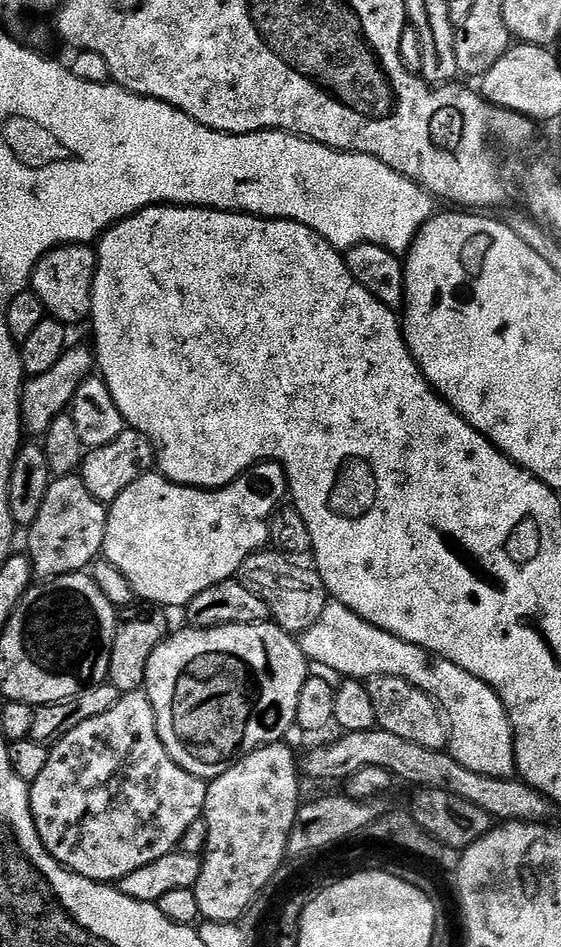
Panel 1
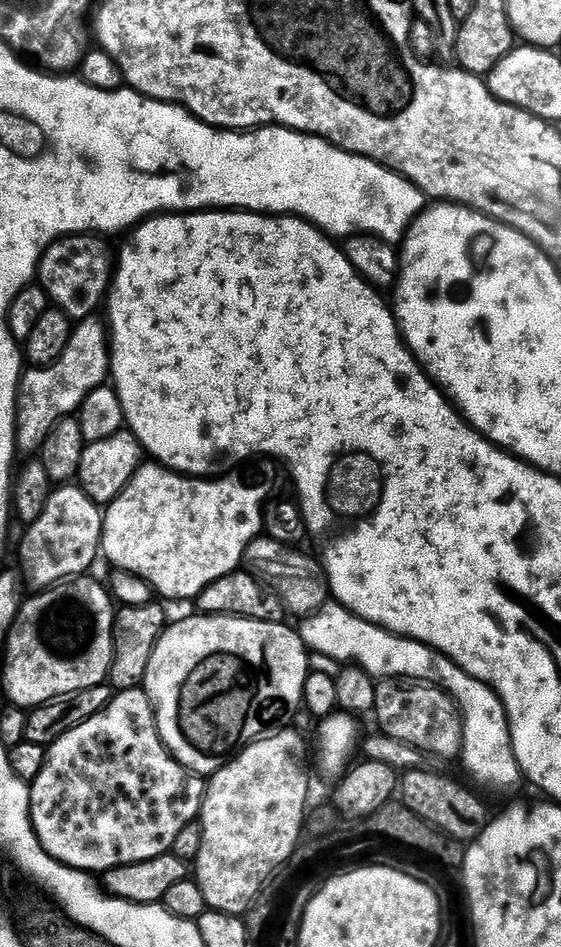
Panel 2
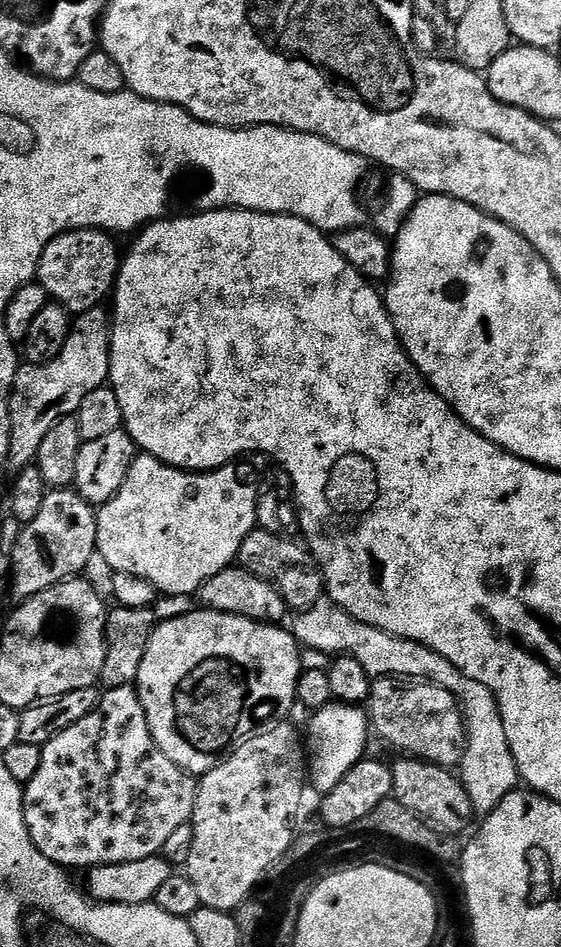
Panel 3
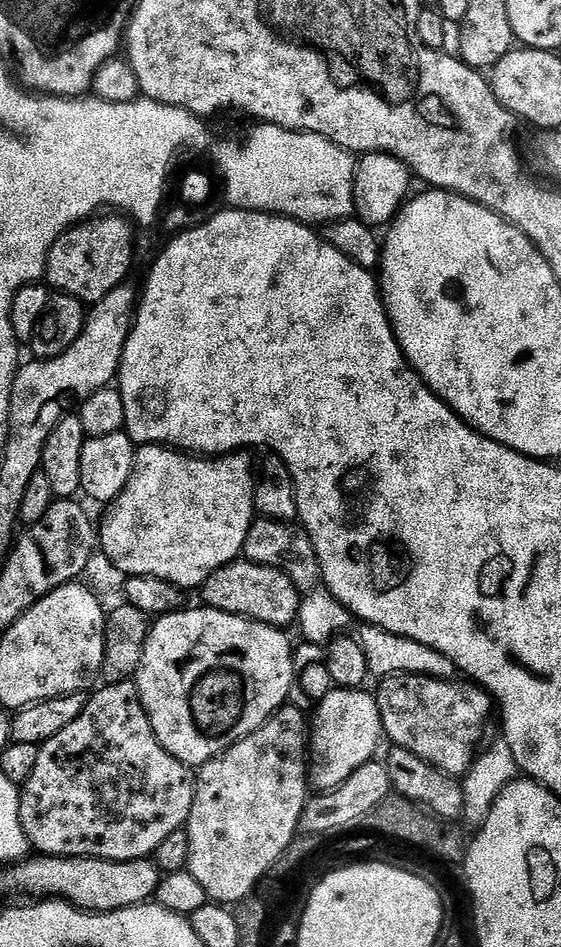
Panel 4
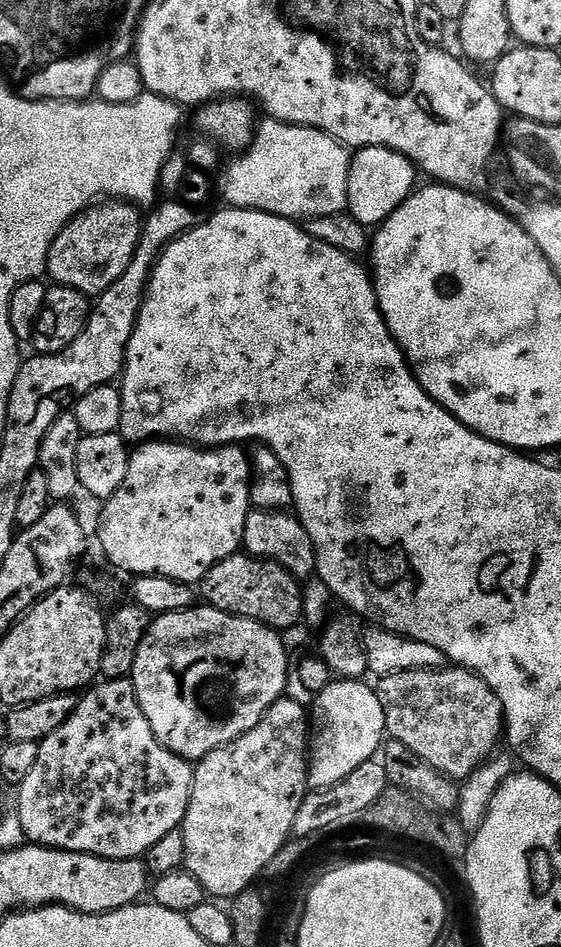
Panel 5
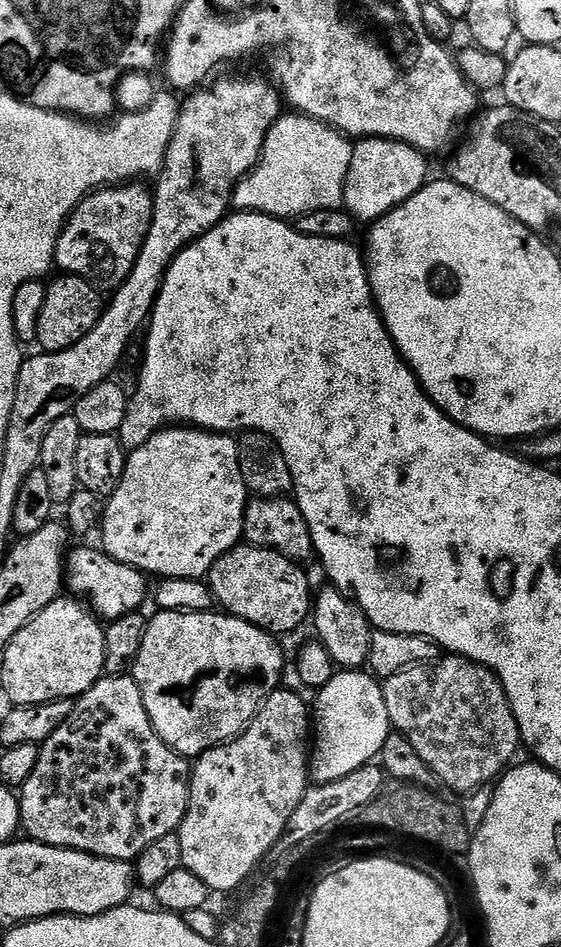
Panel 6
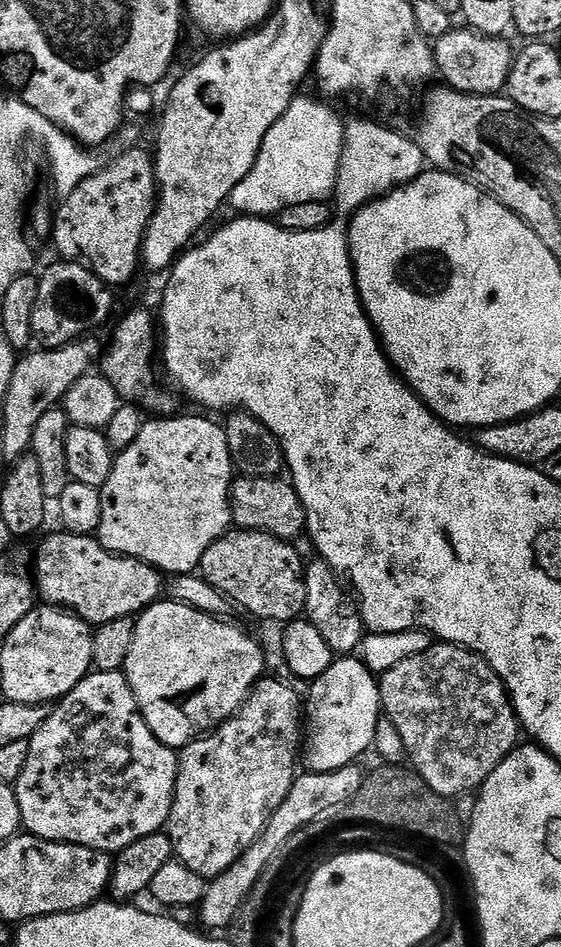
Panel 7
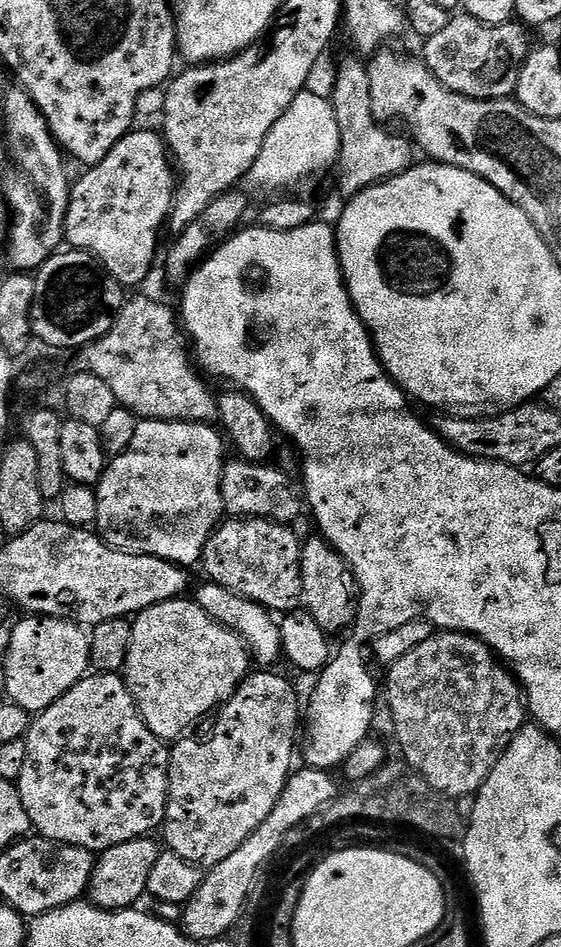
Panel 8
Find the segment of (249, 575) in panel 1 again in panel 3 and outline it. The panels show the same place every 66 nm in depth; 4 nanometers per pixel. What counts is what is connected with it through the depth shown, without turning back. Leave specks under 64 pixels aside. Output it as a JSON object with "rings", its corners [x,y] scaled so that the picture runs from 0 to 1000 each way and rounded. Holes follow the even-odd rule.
{"rings":[[[453,560],[431,572],[426,595],[433,599],[462,606],[467,611],[481,612],[492,618],[492,622],[506,628],[508,639],[515,643],[540,644],[554,642],[572,633],[579,624],[578,605],[563,593],[561,587],[547,578],[526,574],[520,570],[510,570],[504,565]]]}

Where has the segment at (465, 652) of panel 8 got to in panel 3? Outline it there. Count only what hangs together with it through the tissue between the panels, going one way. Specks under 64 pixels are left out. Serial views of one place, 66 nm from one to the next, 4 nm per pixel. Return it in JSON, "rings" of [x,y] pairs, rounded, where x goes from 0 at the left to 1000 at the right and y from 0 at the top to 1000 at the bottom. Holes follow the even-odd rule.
{"rings":[[[670,716],[663,718],[660,738],[652,743],[661,768],[692,786],[715,790],[715,795],[736,800],[761,803],[766,807],[786,809],[818,808],[824,803],[824,791],[831,786],[831,770],[824,749],[806,732],[779,722],[733,716]]]}

